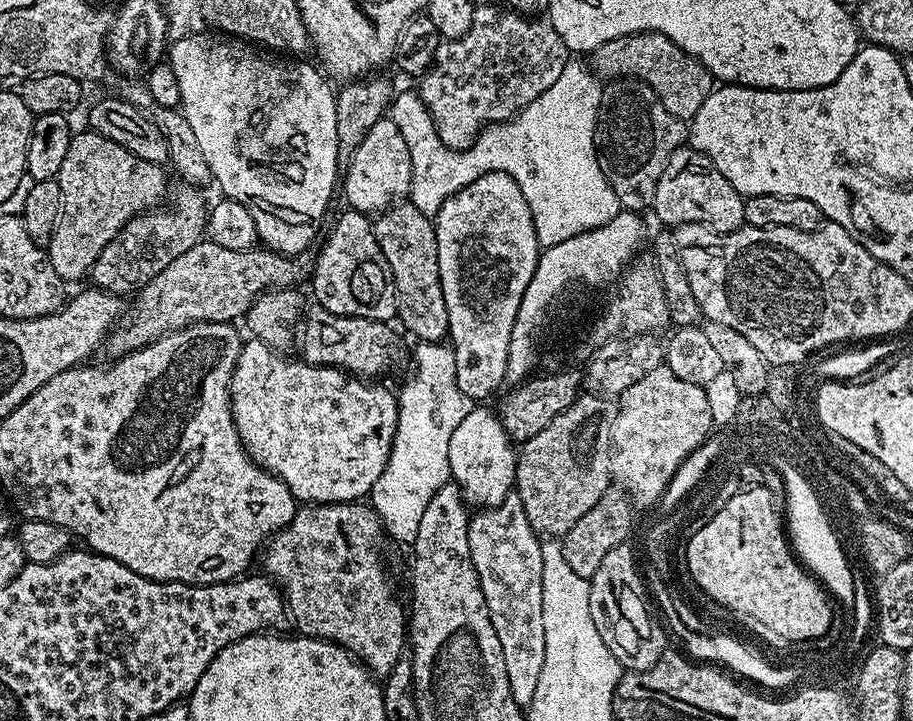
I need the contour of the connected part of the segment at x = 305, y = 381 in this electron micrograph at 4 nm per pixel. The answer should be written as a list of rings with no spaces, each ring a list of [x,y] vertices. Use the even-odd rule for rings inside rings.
[[[253,338],[240,349],[240,357],[236,363],[228,392],[232,395],[232,417],[236,423],[240,441],[244,443],[244,449],[248,451],[248,457],[260,468],[265,468],[271,476],[276,476],[282,482],[286,482],[288,489],[296,495],[297,501],[305,505],[350,504],[363,501],[371,493],[374,482],[378,482],[382,470],[386,470],[386,462],[390,458],[394,430],[398,426],[397,393],[393,389],[391,392],[386,385],[380,384],[384,382],[369,382],[367,379],[346,373],[340,368],[323,368],[320,364],[305,364],[300,358],[295,358],[296,360],[283,360],[283,358],[285,357],[279,351]]]

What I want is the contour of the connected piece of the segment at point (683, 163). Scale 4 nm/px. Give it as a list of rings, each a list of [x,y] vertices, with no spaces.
[[[682,146],[666,162],[666,170],[662,170],[662,178],[658,178],[658,190],[656,191],[656,202],[654,213],[664,226],[679,226],[681,224],[705,224],[714,232],[732,232],[735,228],[745,227],[744,223],[744,201],[745,197],[740,195],[730,182],[714,166],[709,156],[691,146]]]

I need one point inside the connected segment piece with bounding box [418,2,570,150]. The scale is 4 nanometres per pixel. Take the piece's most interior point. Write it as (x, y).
(506, 59)

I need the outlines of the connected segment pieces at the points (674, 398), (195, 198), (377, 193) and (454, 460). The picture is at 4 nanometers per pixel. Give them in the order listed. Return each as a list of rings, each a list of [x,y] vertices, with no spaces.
[[[661,366],[650,370],[646,378],[641,378],[630,386],[630,390],[620,393],[616,409],[616,421],[612,424],[612,478],[619,487],[630,490],[639,501],[638,506],[647,505],[664,487],[672,470],[708,427],[710,404],[706,398],[706,387],[694,382],[682,382],[674,370]]]
[[[180,182],[177,185],[177,188],[175,185],[171,189],[167,203],[141,212],[133,220],[126,222],[126,226],[118,230],[118,234],[102,250],[102,254],[98,254],[90,273],[91,283],[95,287],[121,298],[127,297],[127,292],[139,293],[141,288],[158,278],[158,274],[162,274],[162,270],[166,270],[166,266],[170,266],[174,258],[186,254],[190,246],[205,239],[209,205],[204,204],[204,196],[200,193],[203,191],[194,184]]]
[[[391,118],[374,122],[370,132],[352,152],[352,159],[347,161],[348,173],[342,176],[342,192],[348,199],[349,209],[365,214],[379,214],[385,208],[403,201],[412,190],[412,167],[410,166],[410,150],[406,150],[398,126],[394,126]]]
[[[503,430],[495,431],[450,434],[451,479],[464,495],[465,504],[476,510],[498,506],[514,488],[514,441]]]

